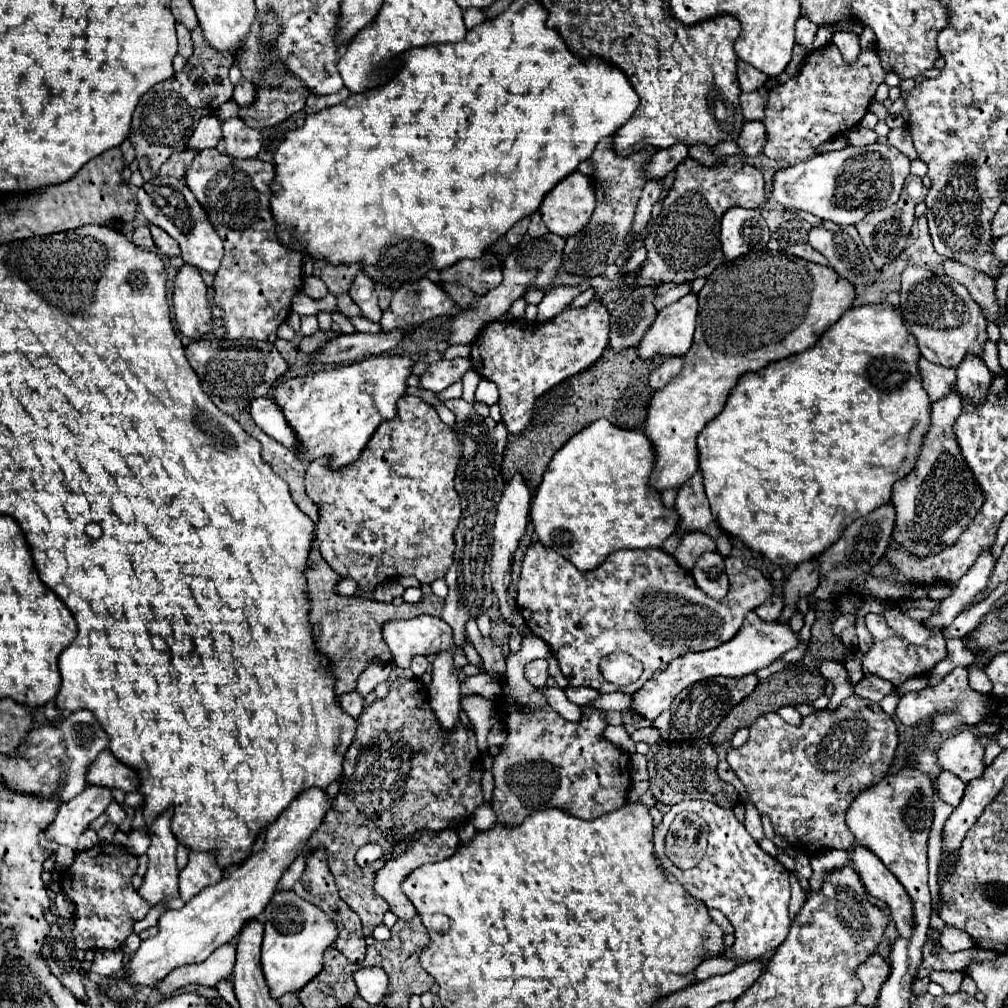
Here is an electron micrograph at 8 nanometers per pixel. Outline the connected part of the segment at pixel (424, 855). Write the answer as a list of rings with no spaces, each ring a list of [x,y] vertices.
[[[419,829],[415,831],[413,835],[405,835],[403,841],[395,843],[393,849],[391,849],[391,855],[385,859],[385,865],[375,873],[375,891],[389,903],[389,909],[409,921],[417,915],[413,903],[407,899],[405,893],[401,893],[399,885],[401,881],[405,879],[405,875],[409,875],[413,869],[425,865],[425,863],[437,863],[437,861],[443,861],[447,857],[451,857],[455,853],[459,845],[459,837],[457,837],[457,831],[455,829],[443,829],[443,831],[429,831],[429,829]]]

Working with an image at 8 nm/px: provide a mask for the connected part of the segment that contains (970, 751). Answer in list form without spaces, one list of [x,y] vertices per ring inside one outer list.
[[[991,719],[945,739],[937,751],[941,769],[951,771],[965,783],[979,777],[985,765],[983,765],[983,747],[977,741],[977,733],[993,733],[997,729],[999,721]]]

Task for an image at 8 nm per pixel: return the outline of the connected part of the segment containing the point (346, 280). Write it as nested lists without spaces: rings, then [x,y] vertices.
[[[327,263],[323,269],[321,269],[321,279],[325,281],[329,293],[347,293],[351,281],[353,281],[353,273],[361,271],[365,265],[363,263],[351,263],[351,265],[331,265]]]

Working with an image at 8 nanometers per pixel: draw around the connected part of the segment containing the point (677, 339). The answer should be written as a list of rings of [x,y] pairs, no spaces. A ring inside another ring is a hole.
[[[687,293],[679,301],[659,311],[657,319],[649,327],[649,333],[641,339],[637,351],[643,359],[657,353],[661,355],[685,355],[693,343],[697,319],[697,293]]]

